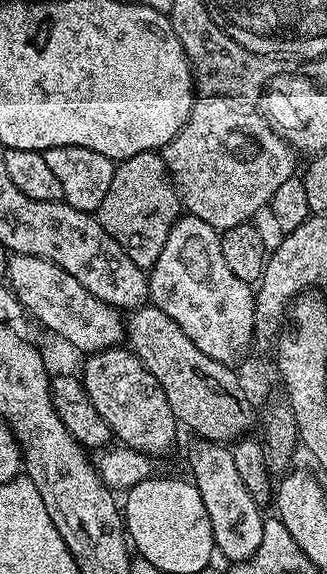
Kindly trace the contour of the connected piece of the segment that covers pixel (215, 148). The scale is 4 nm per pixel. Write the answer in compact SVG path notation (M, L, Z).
M199 96L191 105L185 126L161 149L161 155L167 163L167 173L179 192L182 207L217 230L245 224L255 218L251 216L270 205L277 186L282 186L285 178L297 172L295 149L271 129L262 112L250 103L234 100L231 96Z

